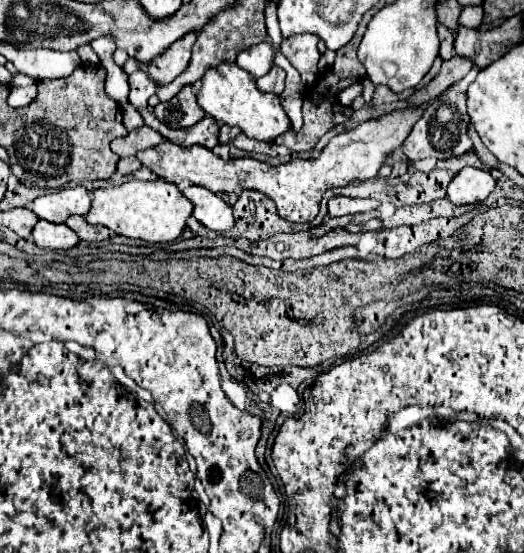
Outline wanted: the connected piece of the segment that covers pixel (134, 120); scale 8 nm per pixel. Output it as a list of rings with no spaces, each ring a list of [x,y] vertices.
[[[128,103],[122,109],[122,115],[123,124],[126,127],[126,129],[132,129],[132,127],[138,128],[140,127],[140,125],[144,125],[144,120],[142,116],[130,103]]]

